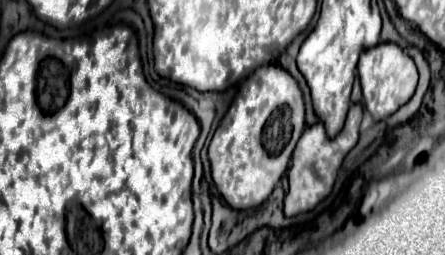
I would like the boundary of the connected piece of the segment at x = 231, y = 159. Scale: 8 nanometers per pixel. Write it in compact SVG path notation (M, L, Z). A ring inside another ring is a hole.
M267 64L255 70L241 84L233 104L229 106L209 144L213 182L227 206L233 210L249 210L261 206L271 196L275 184L289 166L293 150L305 127L305 103L295 78L277 64Z

